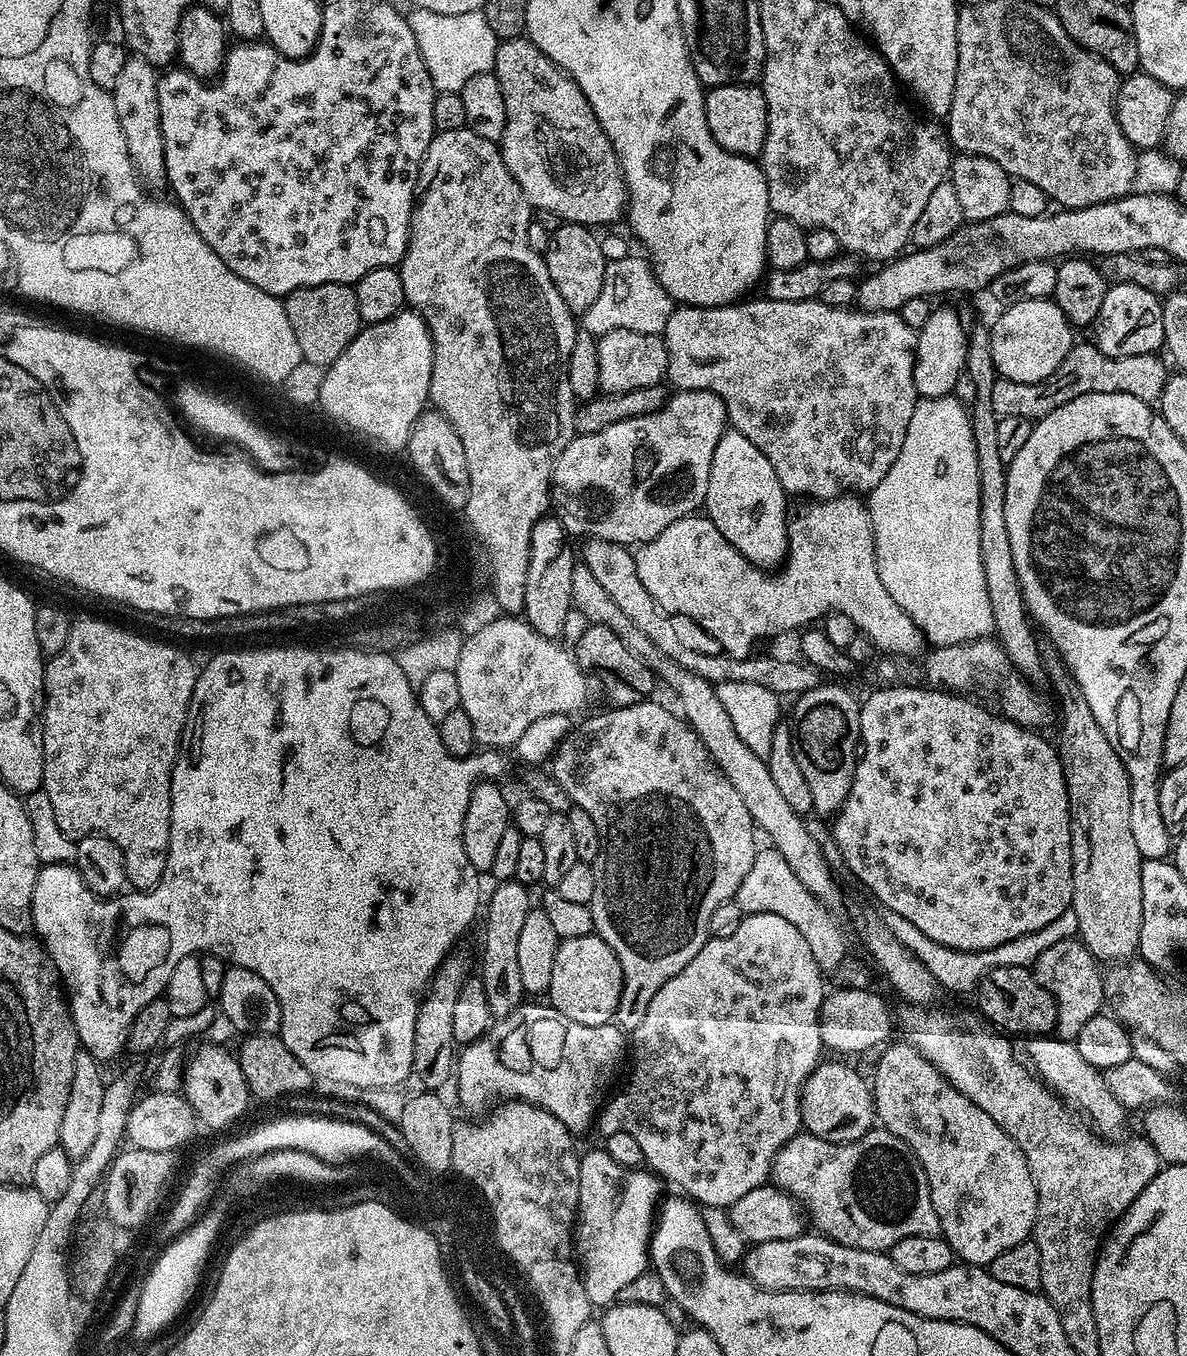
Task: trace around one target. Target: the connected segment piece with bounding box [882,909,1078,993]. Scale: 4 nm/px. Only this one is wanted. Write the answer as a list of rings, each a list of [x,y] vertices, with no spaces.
[[[885,909],[882,914],[886,926],[893,931],[894,938],[906,946],[911,952],[926,966],[933,974],[936,981],[945,991],[968,992],[975,991],[985,973],[991,968],[998,966],[1018,966],[1031,967],[1035,965],[1039,954],[1042,954],[1047,947],[1054,946],[1057,942],[1073,939],[1077,934],[1077,918],[1069,910],[1050,922],[1048,926],[1042,927],[1030,934],[1023,935],[1022,938],[1011,939],[1010,942],[1003,943],[1002,946],[992,947],[984,951],[955,951],[953,948],[944,947],[933,939],[926,938],[926,934],[918,929],[918,926],[911,924],[902,915]]]

